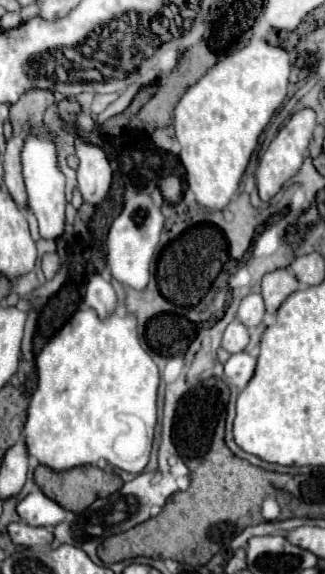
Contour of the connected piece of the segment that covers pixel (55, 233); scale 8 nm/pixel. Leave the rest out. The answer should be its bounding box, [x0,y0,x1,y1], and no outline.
[22,133,64,241]

